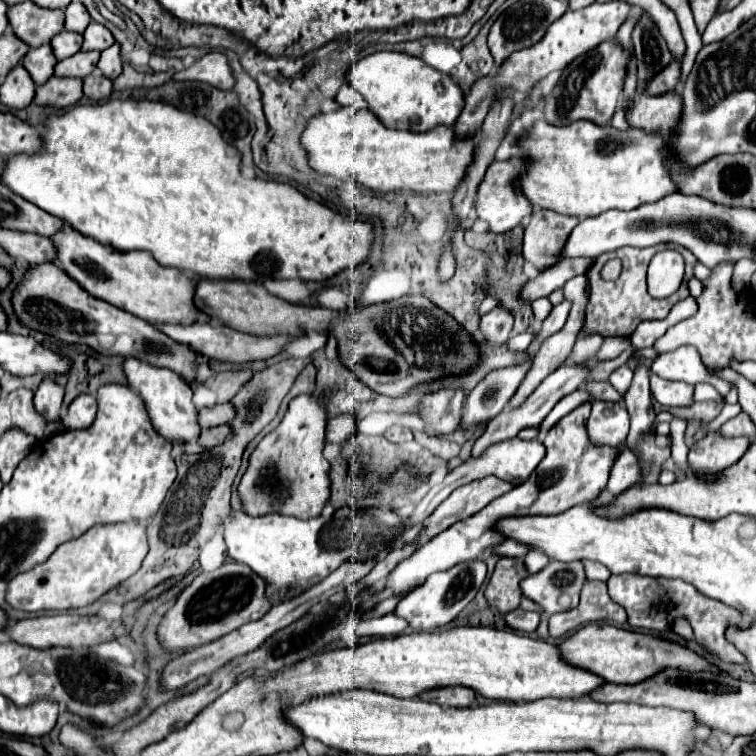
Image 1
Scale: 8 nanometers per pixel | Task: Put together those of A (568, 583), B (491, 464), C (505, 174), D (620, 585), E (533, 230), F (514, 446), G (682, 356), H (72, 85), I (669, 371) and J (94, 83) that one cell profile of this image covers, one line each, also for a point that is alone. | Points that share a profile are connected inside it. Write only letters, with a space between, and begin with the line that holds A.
A
B F
C
D
E
G I
H
J

